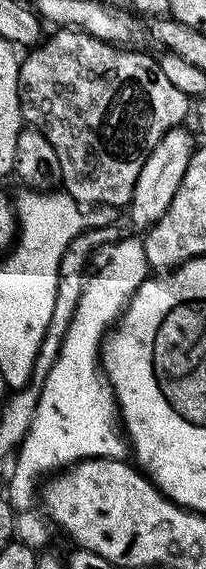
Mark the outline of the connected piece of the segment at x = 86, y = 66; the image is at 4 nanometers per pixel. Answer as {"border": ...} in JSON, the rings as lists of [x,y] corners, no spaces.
{"border":[[[60,28],[43,39],[35,48],[27,51],[28,55],[23,55],[20,64],[20,75],[18,76],[18,96],[20,97],[20,113],[23,121],[29,127],[41,130],[43,134],[48,135],[50,144],[54,144],[58,152],[58,164],[62,168],[62,186],[63,189],[73,198],[75,202],[83,204],[85,207],[93,206],[115,206],[117,208],[127,207],[132,200],[134,184],[138,180],[138,172],[142,172],[142,164],[146,164],[146,156],[154,152],[158,140],[167,130],[179,127],[180,122],[188,114],[188,103],[190,98],[187,94],[179,91],[174,84],[166,80],[166,76],[160,71],[160,63],[155,57],[151,58],[148,54],[139,54],[141,51],[136,48],[125,48],[115,46],[109,42],[95,38],[87,34],[84,30],[73,30],[71,28]]]}

